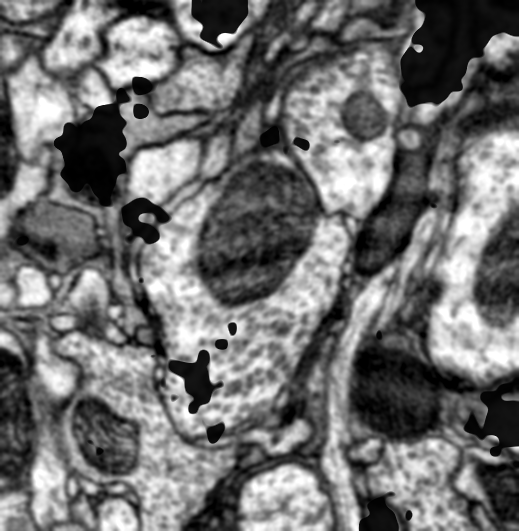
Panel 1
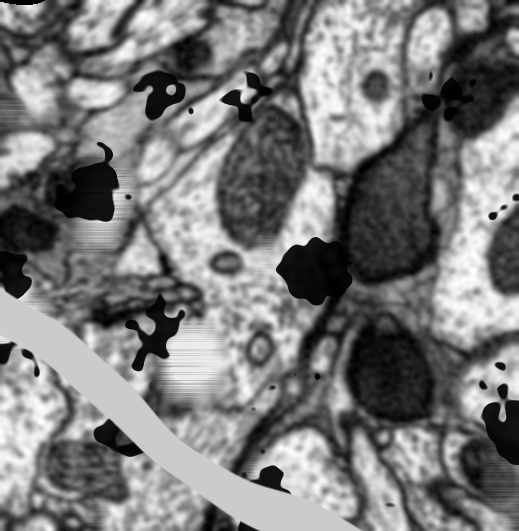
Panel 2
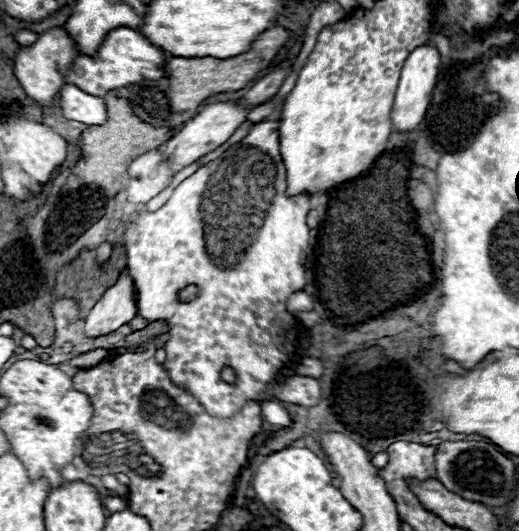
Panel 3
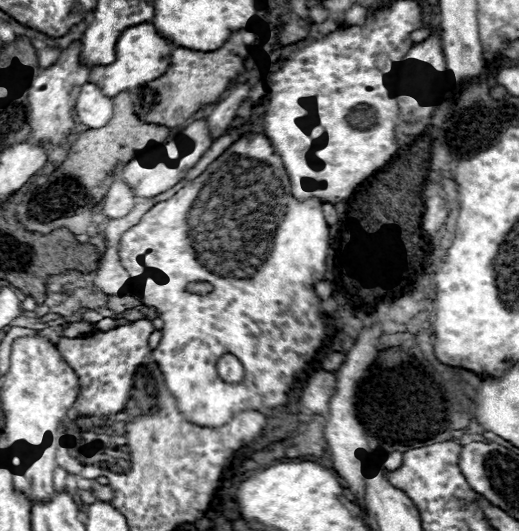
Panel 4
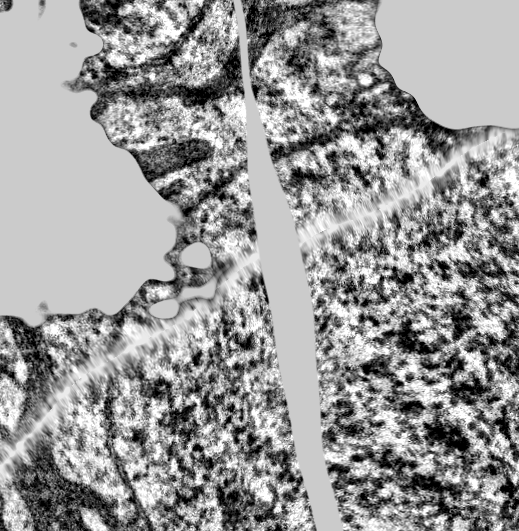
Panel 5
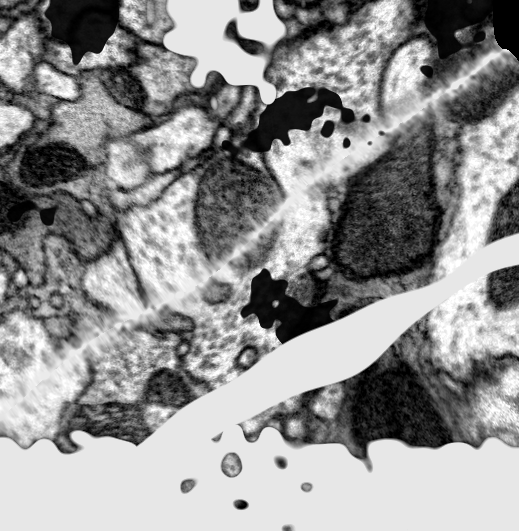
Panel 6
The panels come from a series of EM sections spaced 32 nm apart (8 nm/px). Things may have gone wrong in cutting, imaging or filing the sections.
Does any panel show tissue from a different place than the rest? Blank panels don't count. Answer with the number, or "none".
5

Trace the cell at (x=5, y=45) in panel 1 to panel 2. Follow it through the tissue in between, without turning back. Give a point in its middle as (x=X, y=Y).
(x=19, y=53)

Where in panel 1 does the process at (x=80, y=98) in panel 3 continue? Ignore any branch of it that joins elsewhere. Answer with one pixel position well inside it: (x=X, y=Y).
(x=92, y=89)

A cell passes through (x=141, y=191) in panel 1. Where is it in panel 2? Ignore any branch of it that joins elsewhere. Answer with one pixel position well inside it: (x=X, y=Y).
(x=202, y=119)

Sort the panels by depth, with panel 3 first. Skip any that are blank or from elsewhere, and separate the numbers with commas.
3, 6, 2, 4, 1

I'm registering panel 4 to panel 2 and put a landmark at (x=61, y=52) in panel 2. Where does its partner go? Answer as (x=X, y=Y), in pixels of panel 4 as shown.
(x=82, y=53)

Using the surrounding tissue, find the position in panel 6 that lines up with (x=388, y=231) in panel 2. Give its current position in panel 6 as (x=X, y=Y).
(x=383, y=230)

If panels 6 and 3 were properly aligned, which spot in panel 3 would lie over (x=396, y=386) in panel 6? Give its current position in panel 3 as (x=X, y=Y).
(x=386, y=377)

